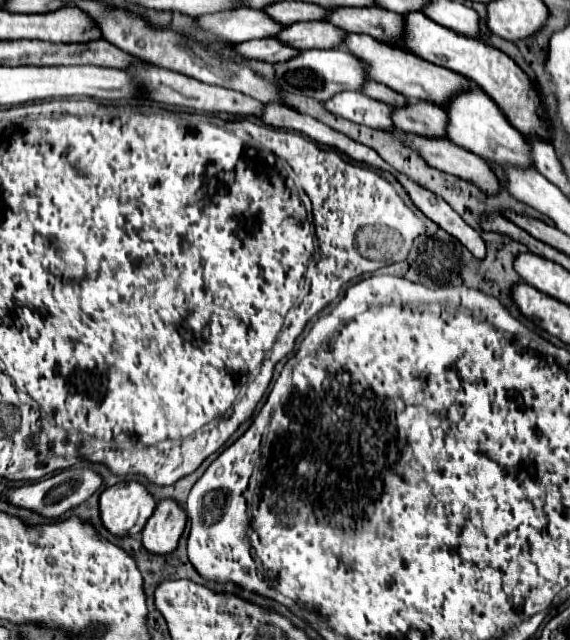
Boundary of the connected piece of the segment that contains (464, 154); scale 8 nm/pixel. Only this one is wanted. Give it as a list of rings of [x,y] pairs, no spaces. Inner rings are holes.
[[[404,133],[404,145],[410,145],[410,149],[414,149],[430,167],[464,177],[486,193],[498,193],[500,189],[500,183],[490,171],[488,163],[468,149],[454,145],[454,141],[448,137],[422,137]]]

